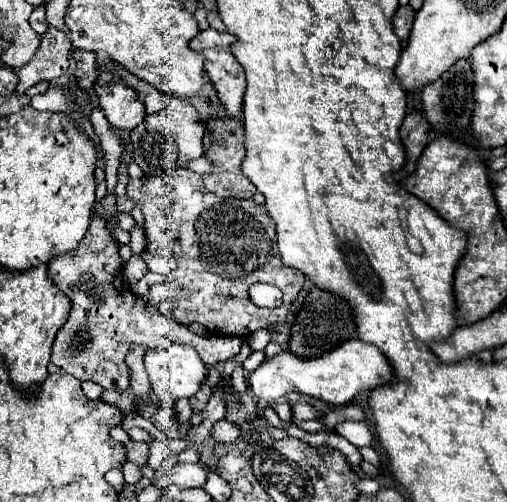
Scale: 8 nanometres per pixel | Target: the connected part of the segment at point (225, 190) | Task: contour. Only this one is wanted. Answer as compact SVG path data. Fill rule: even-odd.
M210 118L204 134L204 156L212 162L212 172L204 176L208 192L222 198L252 198L256 186L242 174L240 162L244 158L244 126L236 118Z

